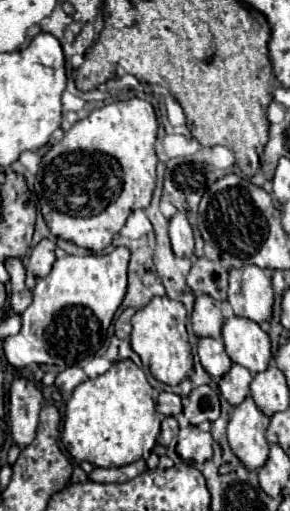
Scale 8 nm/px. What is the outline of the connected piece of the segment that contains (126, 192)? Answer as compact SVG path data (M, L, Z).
M129 98L95 108L87 118L77 120L71 130L63 134L63 140L53 144L51 150L41 158L41 170L35 180L37 202L51 234L93 252L101 252L105 246L109 246L113 236L123 228L127 216L137 208L147 208L151 202L157 166L155 138L155 110L147 100L141 98Z

